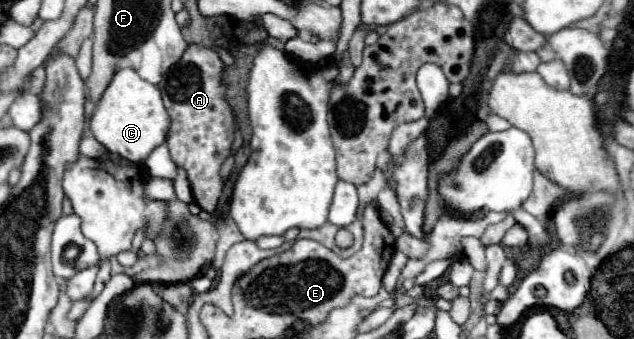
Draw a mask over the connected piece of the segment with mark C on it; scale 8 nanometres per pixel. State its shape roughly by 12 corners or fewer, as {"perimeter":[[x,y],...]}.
{"perimeter":[[115,72],[89,124],[109,152],[143,164],[165,142],[159,88]]}

